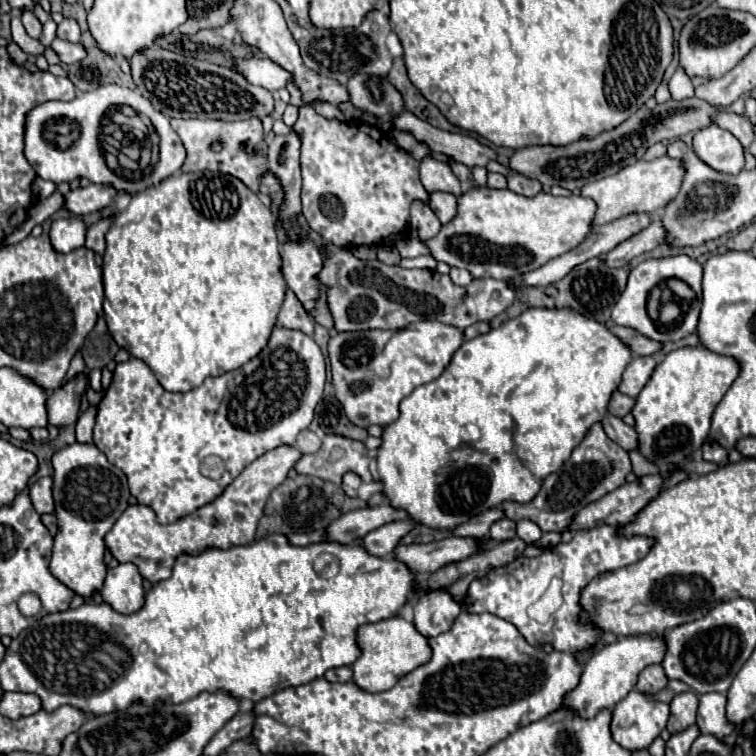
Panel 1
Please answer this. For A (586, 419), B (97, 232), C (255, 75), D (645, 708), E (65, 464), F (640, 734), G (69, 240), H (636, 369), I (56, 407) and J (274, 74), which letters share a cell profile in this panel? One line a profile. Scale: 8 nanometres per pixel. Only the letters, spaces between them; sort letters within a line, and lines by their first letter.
A
B
C J
D F
E
G
H
I

